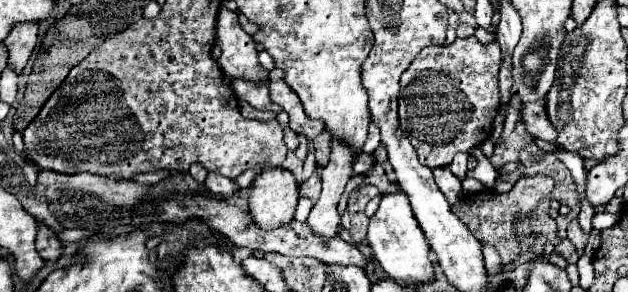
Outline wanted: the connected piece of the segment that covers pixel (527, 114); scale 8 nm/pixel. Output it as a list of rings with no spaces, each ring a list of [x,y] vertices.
[[[543,98],[533,102],[533,104],[525,104],[521,108],[521,118],[523,118],[523,122],[527,126],[527,132],[531,136],[557,144],[557,132],[551,126],[551,122],[549,122],[549,118],[545,114],[545,100]]]

